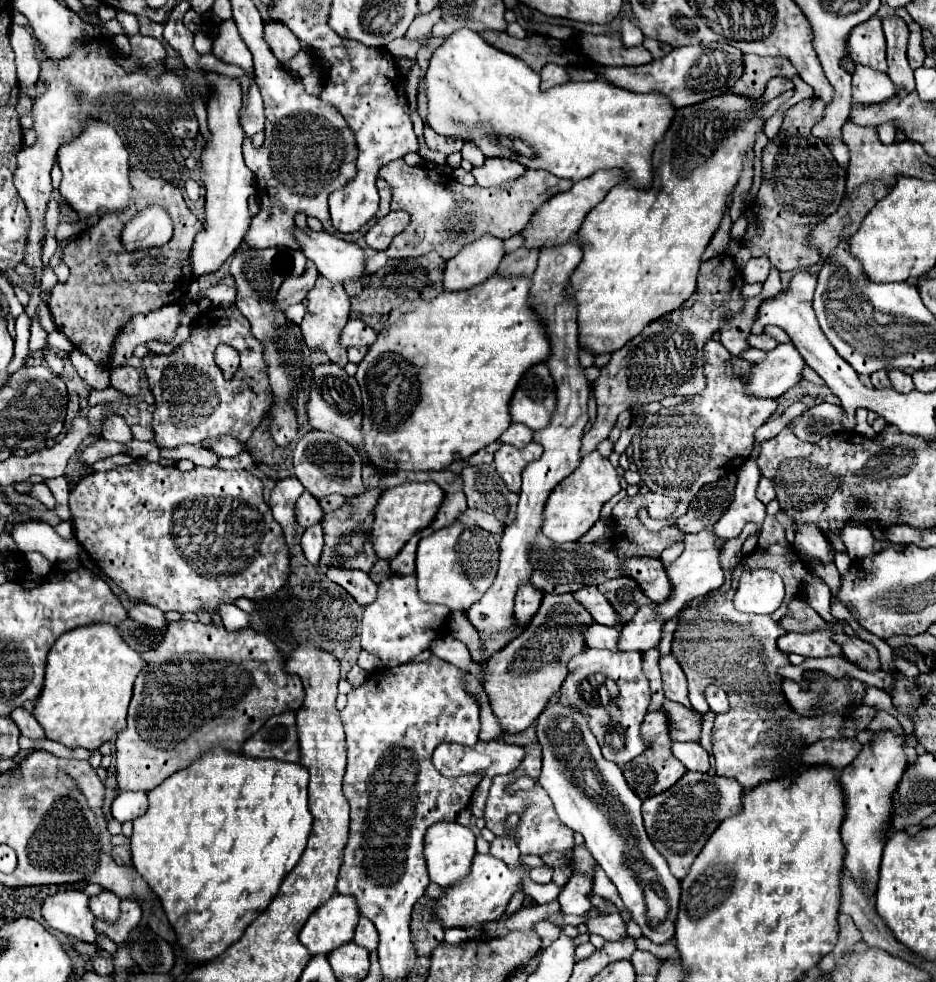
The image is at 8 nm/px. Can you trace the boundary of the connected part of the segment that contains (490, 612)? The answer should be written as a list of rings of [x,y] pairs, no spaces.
[[[573,234],[565,244],[547,246],[539,254],[539,266],[531,278],[533,282],[533,298],[537,304],[537,310],[547,324],[549,340],[551,340],[551,356],[547,360],[547,368],[551,370],[557,386],[557,410],[549,422],[547,428],[533,434],[533,442],[541,444],[545,448],[543,456],[535,462],[531,462],[523,470],[523,486],[519,492],[519,504],[517,504],[517,518],[513,524],[505,526],[503,538],[499,542],[499,572],[491,588],[485,592],[485,596],[473,604],[467,610],[467,620],[475,626],[475,630],[485,636],[485,640],[491,640],[499,632],[509,632],[513,624],[513,602],[517,588],[521,584],[529,582],[529,576],[533,574],[533,560],[531,560],[531,548],[533,542],[543,526],[543,508],[553,492],[553,488],[565,480],[581,462],[581,436],[583,428],[589,422],[587,416],[587,402],[591,396],[591,382],[585,376],[585,368],[579,364],[579,324],[577,324],[577,302],[567,292],[571,274],[577,268],[577,264],[583,258],[583,246],[579,240],[579,234]]]

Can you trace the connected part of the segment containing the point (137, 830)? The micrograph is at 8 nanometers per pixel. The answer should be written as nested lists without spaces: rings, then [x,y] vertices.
[[[221,744],[217,748],[209,748],[205,756],[195,760],[189,768],[175,772],[169,776],[169,780],[163,780],[157,788],[149,792],[149,808],[147,812],[133,822],[133,836],[131,836],[131,856],[133,856],[133,866],[135,870],[147,880],[147,884],[153,888],[153,892],[159,896],[163,910],[171,922],[171,926],[177,932],[177,940],[185,950],[185,956],[193,962],[205,962],[217,958],[227,946],[231,946],[243,930],[269,906],[269,902],[275,898],[283,878],[291,868],[299,862],[307,836],[311,832],[313,816],[307,808],[307,782],[309,782],[309,772],[303,764],[293,764],[293,762],[283,762],[283,760],[261,760],[261,758],[251,758],[245,754],[233,754],[225,752]]]

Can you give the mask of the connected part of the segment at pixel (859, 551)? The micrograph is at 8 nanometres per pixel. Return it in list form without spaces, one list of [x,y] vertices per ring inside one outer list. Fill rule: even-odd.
[[[849,524],[841,532],[843,542],[847,544],[847,552],[851,560],[863,560],[875,556],[875,538],[865,524]]]

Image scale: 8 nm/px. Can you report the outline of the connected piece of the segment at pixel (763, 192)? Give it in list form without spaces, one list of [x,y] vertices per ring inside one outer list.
[[[807,98],[791,106],[785,114],[781,132],[763,150],[763,182],[757,192],[755,204],[751,206],[751,216],[755,218],[757,228],[747,228],[743,236],[743,246],[747,246],[753,256],[767,256],[779,272],[803,270],[819,262],[819,252],[815,248],[805,248],[803,238],[817,222],[833,214],[845,196],[845,170],[837,164],[831,148],[811,132],[811,128],[823,120],[823,112],[825,104],[817,98]]]

